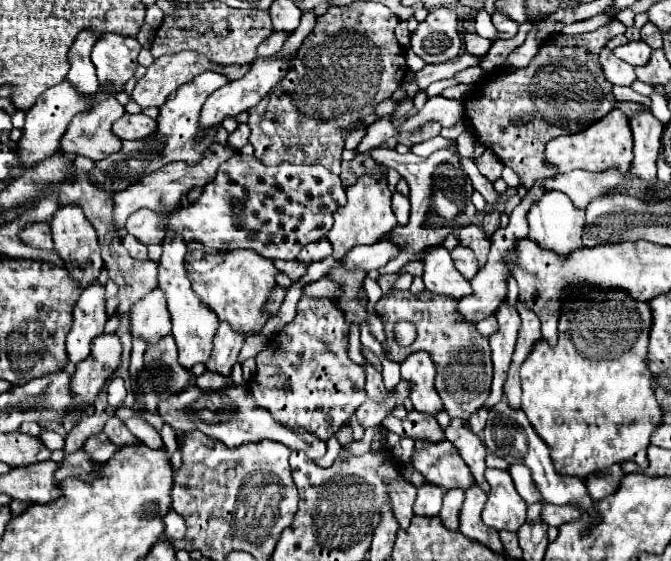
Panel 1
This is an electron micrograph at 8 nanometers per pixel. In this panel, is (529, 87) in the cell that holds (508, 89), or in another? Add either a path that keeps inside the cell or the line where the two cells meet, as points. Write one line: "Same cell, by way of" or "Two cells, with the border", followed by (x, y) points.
Same cell, by way of (518, 88)

